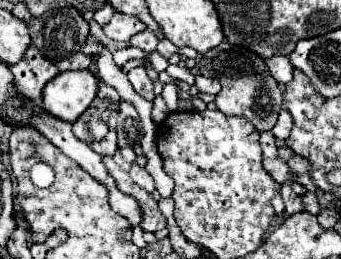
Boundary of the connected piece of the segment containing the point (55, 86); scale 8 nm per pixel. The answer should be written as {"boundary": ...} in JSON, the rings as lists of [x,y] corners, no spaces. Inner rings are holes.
{"boundary":[[[92,71],[58,73],[42,91],[42,109],[62,121],[74,123],[94,101],[98,81]]]}

